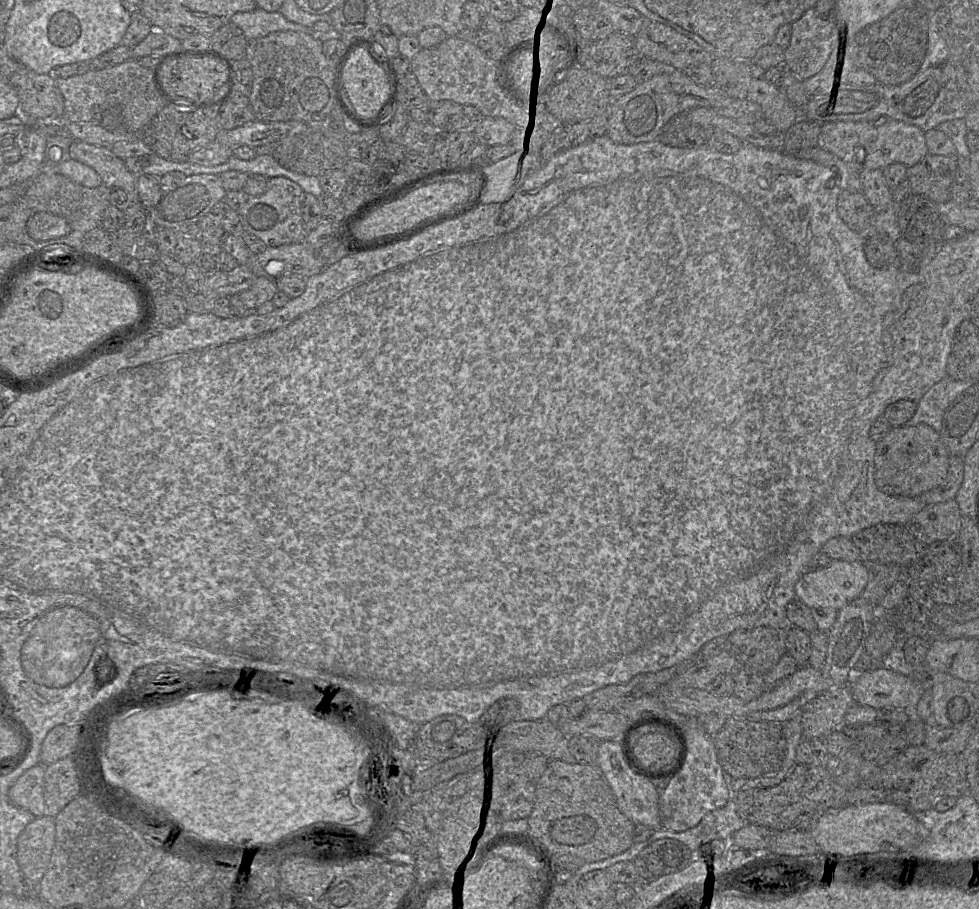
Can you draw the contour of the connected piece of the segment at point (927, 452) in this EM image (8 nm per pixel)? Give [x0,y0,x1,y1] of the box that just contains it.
[874,424,949,497]

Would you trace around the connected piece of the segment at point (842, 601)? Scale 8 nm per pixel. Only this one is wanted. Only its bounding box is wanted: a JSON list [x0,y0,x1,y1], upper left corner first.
[795,560,868,611]

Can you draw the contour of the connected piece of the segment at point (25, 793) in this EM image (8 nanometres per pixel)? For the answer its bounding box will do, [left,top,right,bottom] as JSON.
[9,764,45,818]

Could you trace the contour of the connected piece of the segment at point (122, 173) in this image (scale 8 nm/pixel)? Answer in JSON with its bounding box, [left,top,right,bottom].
[69,141,137,196]

